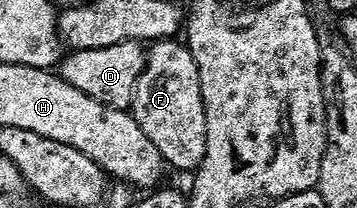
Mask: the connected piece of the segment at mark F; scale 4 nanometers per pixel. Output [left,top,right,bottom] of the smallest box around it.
[131,41,208,174]

